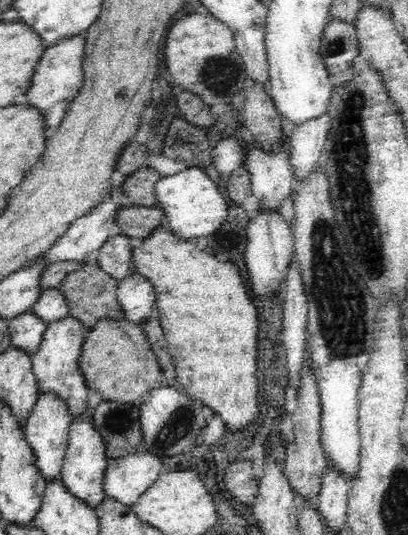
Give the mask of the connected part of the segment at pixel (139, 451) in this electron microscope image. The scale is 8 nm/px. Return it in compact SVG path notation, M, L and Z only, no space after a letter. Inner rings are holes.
M141 443L139 448L131 449L121 457L108 459L103 480L104 492L132 506L139 495L153 485L162 467L161 457L148 451L145 443Z

